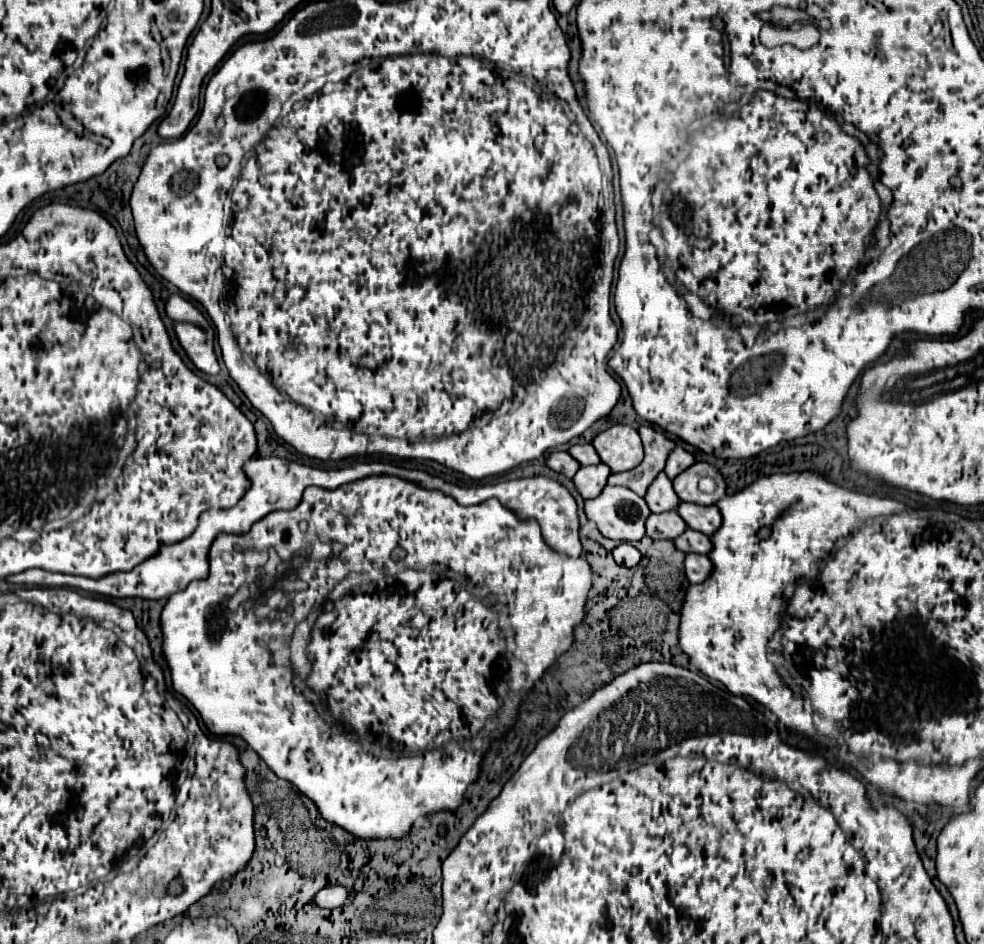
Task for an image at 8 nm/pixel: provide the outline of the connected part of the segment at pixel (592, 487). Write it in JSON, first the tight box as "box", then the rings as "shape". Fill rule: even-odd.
{"box":[573,463,611,499],"shape":[[[603,463],[595,467],[579,467],[579,471],[573,477],[573,485],[583,499],[593,499],[605,487],[609,473],[611,473],[609,467]]]}

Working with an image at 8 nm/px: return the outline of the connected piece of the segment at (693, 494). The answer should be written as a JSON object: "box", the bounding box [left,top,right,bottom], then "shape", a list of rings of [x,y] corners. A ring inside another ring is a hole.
{"box":[673,463,725,505],"shape":[[[693,463],[687,467],[687,471],[679,473],[673,479],[673,489],[681,501],[697,503],[697,505],[715,505],[719,499],[725,497],[725,481],[717,469],[713,469],[709,463]],[[701,477],[711,477],[717,483],[717,489],[713,493],[699,491],[697,483]]]}

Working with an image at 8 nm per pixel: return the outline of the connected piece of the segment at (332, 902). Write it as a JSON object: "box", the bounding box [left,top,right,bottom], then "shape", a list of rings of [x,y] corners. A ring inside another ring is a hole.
{"box":[315,887,349,909],"shape":[[[327,887],[315,895],[315,903],[327,909],[333,909],[333,907],[341,907],[347,901],[347,897],[349,897],[349,891],[345,887]]]}

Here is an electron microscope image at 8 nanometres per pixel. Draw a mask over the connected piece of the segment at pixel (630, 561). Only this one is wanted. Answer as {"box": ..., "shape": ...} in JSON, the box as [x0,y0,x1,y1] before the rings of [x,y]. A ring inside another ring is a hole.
{"box":[611,543,641,567],"shape":[[[621,543],[611,553],[613,553],[613,559],[623,567],[635,567],[641,559],[641,553],[631,543]]]}

